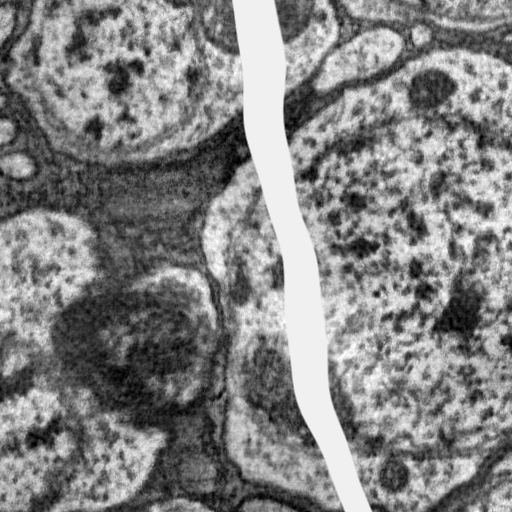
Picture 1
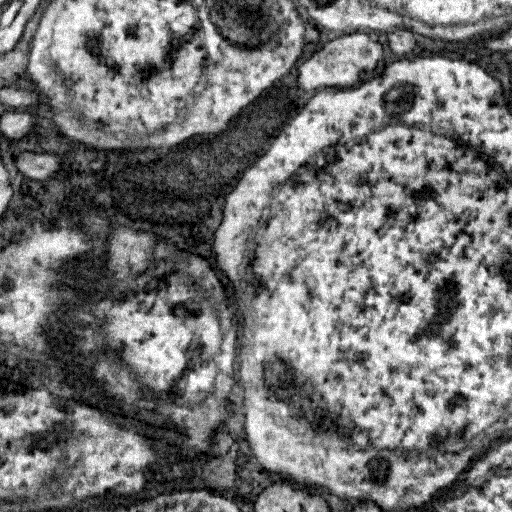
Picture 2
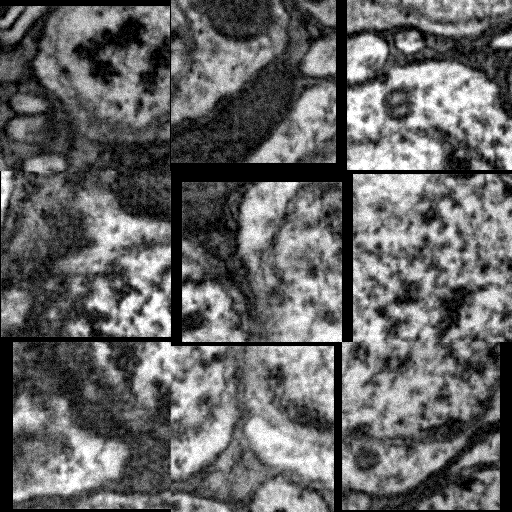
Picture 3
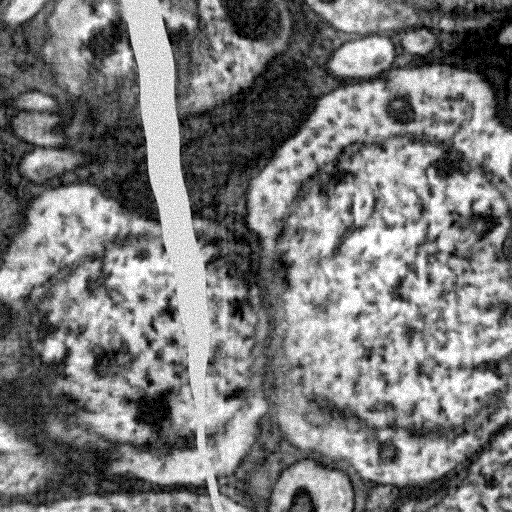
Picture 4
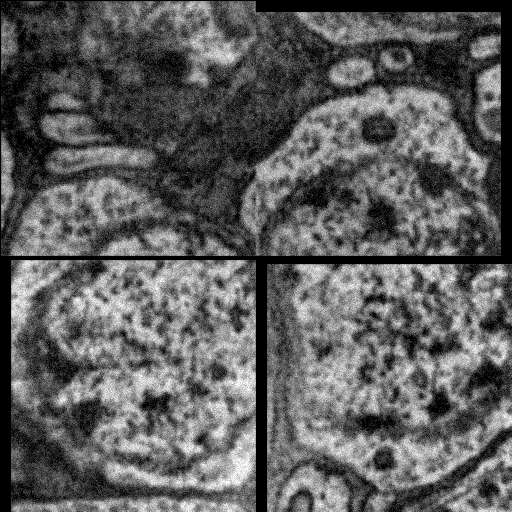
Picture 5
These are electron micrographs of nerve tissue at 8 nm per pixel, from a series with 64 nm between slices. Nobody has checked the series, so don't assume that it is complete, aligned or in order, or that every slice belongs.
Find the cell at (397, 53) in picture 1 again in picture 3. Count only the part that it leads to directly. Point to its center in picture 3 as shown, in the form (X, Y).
(355, 61)

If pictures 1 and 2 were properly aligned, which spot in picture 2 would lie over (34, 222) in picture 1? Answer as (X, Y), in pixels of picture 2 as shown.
(47, 219)

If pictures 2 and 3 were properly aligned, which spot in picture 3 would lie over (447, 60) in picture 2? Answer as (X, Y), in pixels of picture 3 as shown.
(453, 58)

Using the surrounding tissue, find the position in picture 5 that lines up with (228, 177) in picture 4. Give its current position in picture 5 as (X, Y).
(214, 181)

